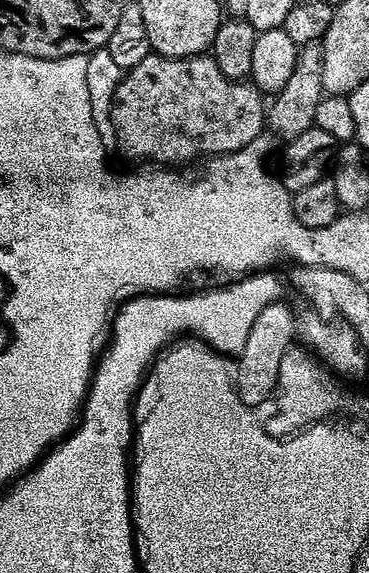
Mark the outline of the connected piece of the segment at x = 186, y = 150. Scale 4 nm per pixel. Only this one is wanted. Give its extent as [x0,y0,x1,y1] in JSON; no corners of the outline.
[112,54,266,166]

